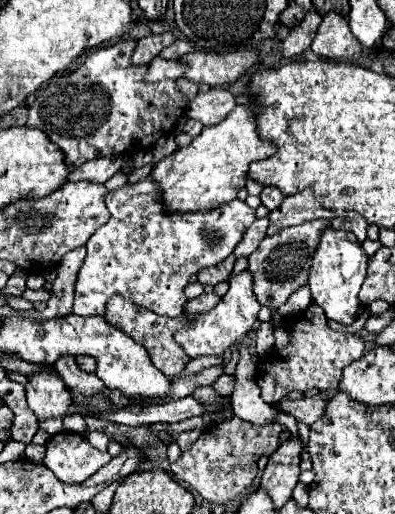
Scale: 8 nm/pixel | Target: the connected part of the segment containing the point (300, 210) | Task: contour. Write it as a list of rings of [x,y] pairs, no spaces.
[[[303,190],[299,194],[287,196],[279,208],[269,212],[267,234],[277,234],[287,226],[297,226],[301,222],[317,218],[335,218],[335,214],[323,208],[317,198],[313,198],[311,190]]]

